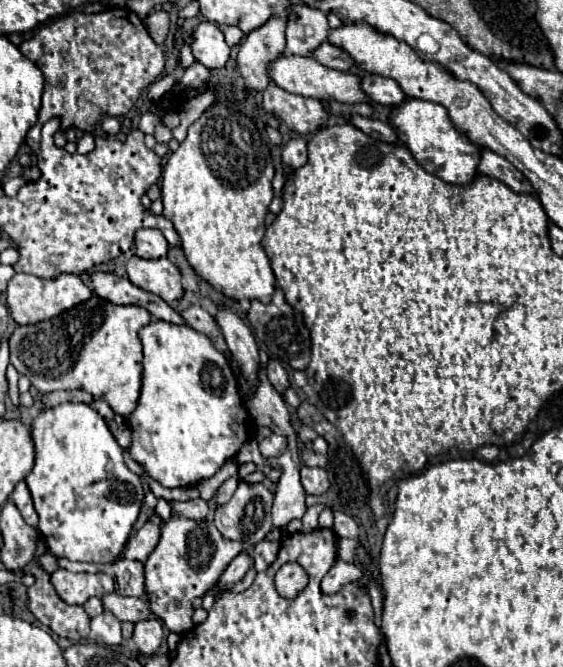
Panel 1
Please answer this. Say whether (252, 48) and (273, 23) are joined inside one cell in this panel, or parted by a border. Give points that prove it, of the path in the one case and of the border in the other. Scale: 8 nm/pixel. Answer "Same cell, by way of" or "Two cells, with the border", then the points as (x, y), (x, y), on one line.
Same cell, by way of (262, 35)

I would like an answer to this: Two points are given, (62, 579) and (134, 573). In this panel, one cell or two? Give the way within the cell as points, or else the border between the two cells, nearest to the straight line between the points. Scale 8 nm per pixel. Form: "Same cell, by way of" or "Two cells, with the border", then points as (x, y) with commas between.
Two cells, with the border (60, 567), (75, 573), (108, 573), (110, 574), (110, 576), (114, 577), (115, 592)

